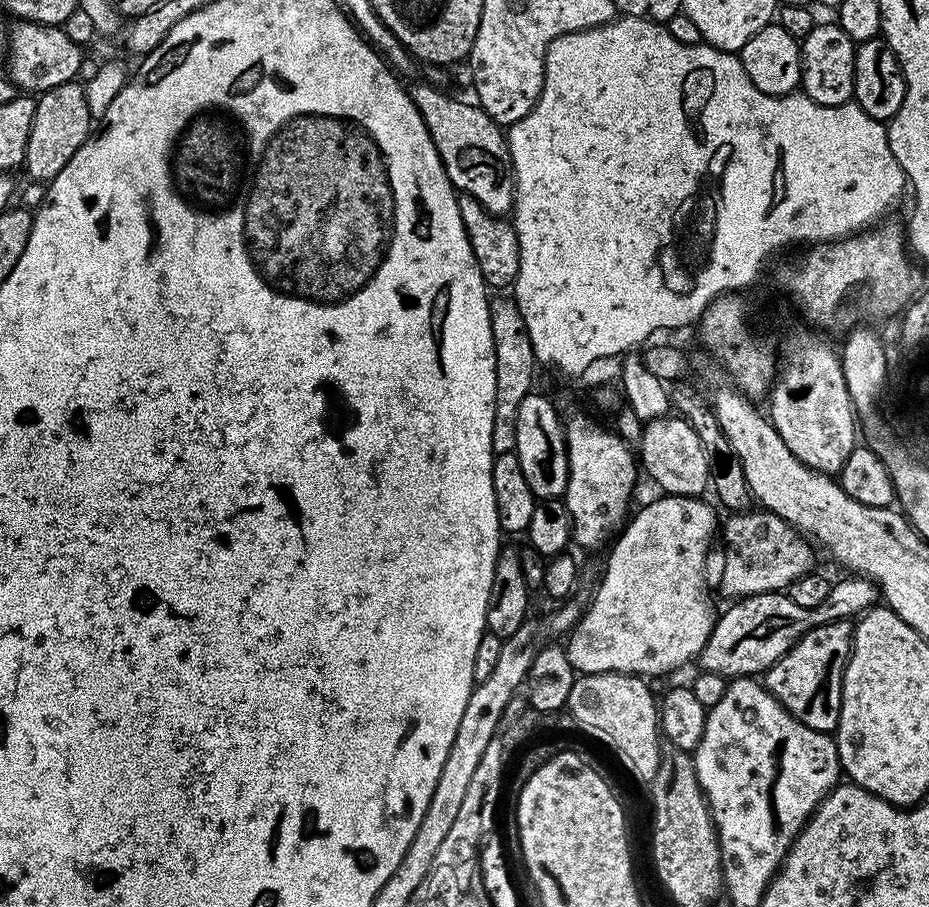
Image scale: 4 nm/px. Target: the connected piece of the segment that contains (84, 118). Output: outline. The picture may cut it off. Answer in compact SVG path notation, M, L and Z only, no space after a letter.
M73 82L39 93L22 165L30 179L51 182L62 170L62 166L66 166L66 162L70 162L70 158L74 158L74 154L78 154L80 147L93 135L94 118L90 114L84 89L83 83Z

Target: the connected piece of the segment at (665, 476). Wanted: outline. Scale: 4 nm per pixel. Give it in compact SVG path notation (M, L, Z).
M669 414L645 423L638 449L638 464L643 475L645 472L661 488L661 493L700 498L705 495L704 491L709 491L706 451L698 434L679 415Z

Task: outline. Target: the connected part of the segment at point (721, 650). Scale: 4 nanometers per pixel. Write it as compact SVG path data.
M855 574L841 577L832 584L830 594L826 594L823 602L813 608L790 602L784 592L754 594L729 603L732 605L717 615L710 638L706 638L706 646L702 646L698 657L699 671L725 678L759 677L774 667L816 625L859 618L877 607L878 589L873 580Z

